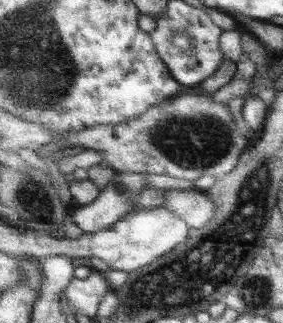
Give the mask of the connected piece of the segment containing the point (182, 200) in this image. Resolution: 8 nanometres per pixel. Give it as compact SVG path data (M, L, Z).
M193 188L166 190L164 204L161 207L179 216L190 229L204 229L215 213L215 206L207 192Z

